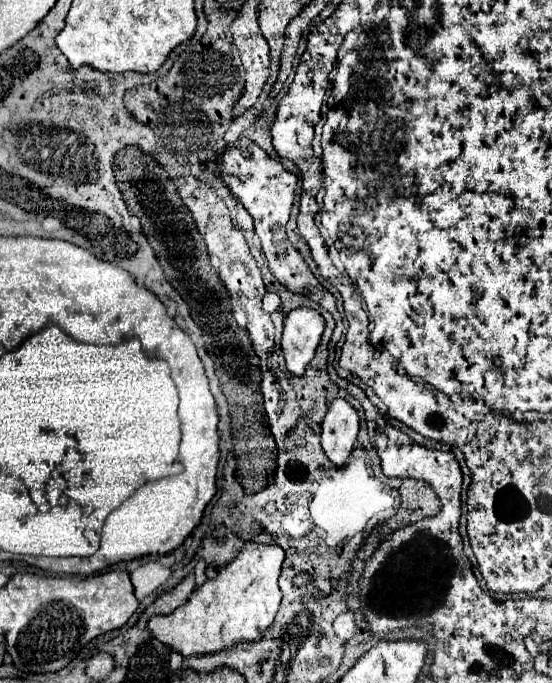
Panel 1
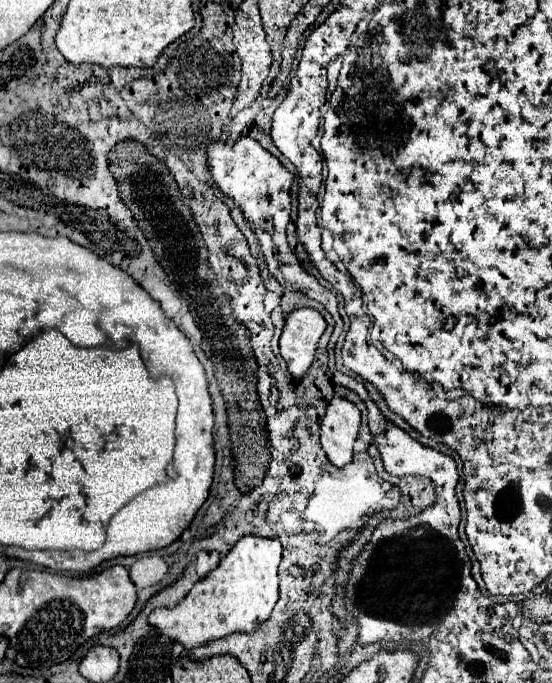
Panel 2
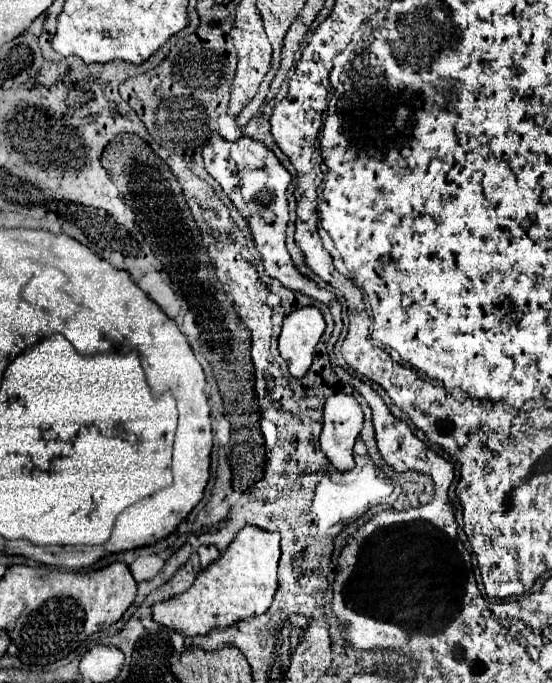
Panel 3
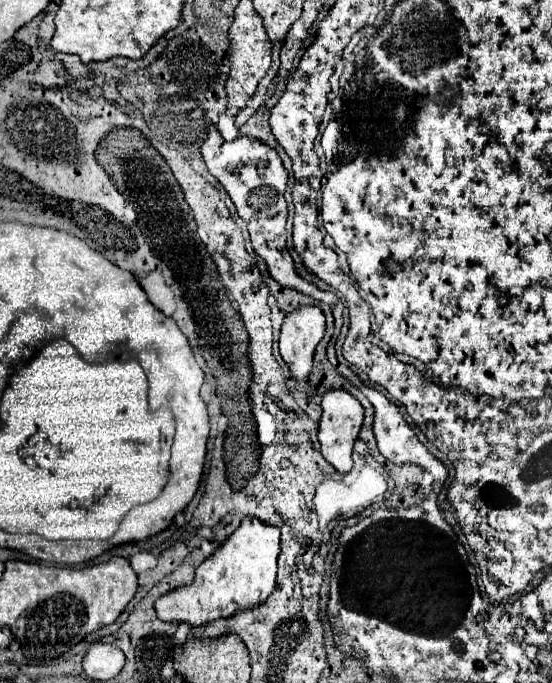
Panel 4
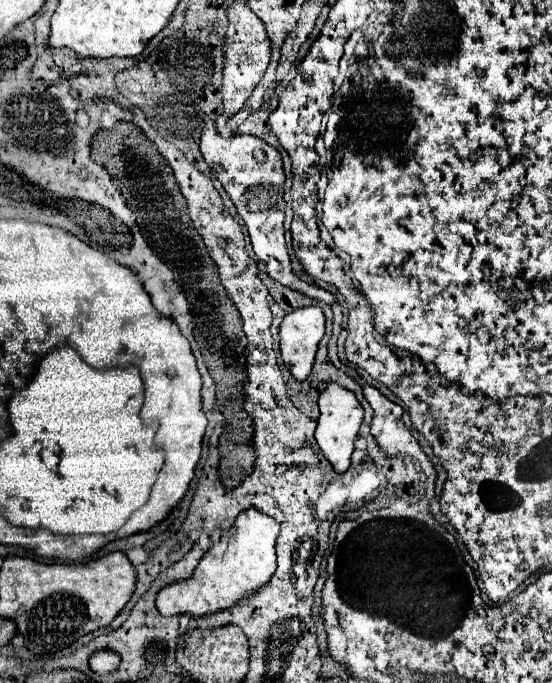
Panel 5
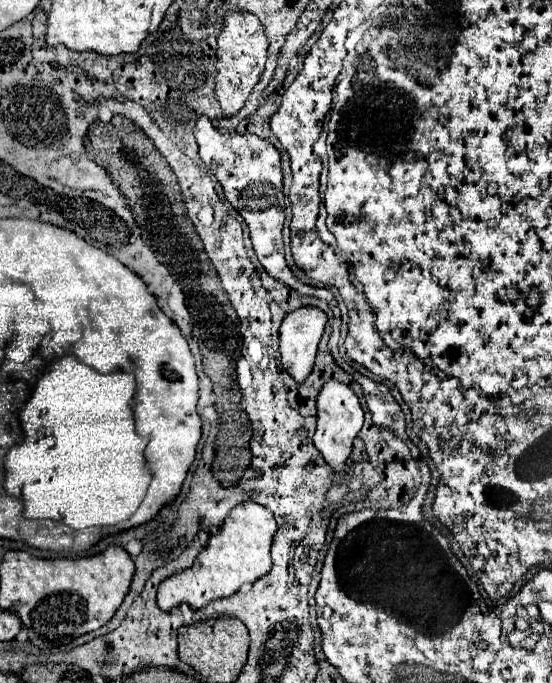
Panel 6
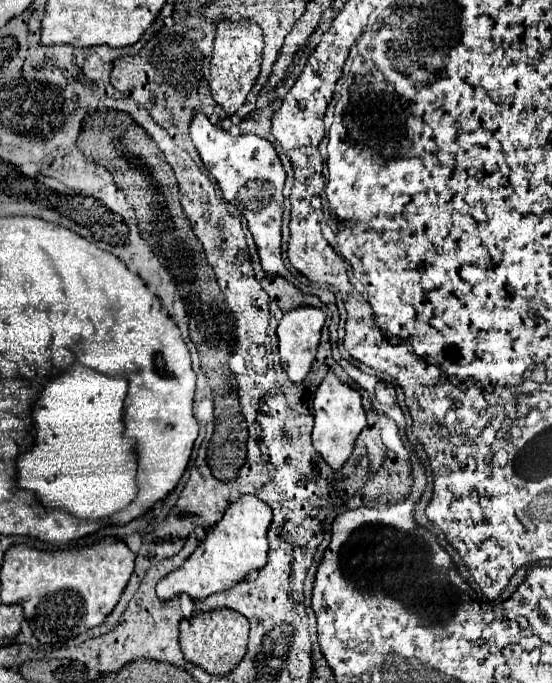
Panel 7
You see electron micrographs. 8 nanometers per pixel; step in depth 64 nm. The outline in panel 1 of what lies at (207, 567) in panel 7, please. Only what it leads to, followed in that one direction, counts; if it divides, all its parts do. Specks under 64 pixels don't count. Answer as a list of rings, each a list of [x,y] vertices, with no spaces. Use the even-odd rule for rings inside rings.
[[[248,540],[232,562],[218,568],[214,578],[208,578],[190,598],[168,616],[152,616],[150,632],[170,648],[184,656],[224,650],[238,642],[260,640],[264,630],[272,624],[280,604],[278,574],[284,560],[284,550],[274,544],[256,544]]]

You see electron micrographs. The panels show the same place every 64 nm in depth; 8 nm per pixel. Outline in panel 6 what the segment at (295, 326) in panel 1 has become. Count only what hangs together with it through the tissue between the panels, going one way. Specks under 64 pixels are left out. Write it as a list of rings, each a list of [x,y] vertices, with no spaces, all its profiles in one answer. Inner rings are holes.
[[[308,306],[286,314],[280,326],[282,366],[296,382],[304,382],[312,372],[326,320],[328,318],[320,308]]]

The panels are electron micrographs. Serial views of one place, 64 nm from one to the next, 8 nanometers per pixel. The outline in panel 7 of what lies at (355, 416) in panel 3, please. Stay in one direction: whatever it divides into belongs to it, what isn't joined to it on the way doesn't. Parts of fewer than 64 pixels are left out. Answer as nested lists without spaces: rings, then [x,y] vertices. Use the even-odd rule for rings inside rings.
[[[326,376],[314,394],[312,442],[314,448],[334,470],[342,468],[344,462],[350,458],[354,442],[364,426],[366,426],[366,412],[362,408],[362,394],[340,382],[336,376]]]

